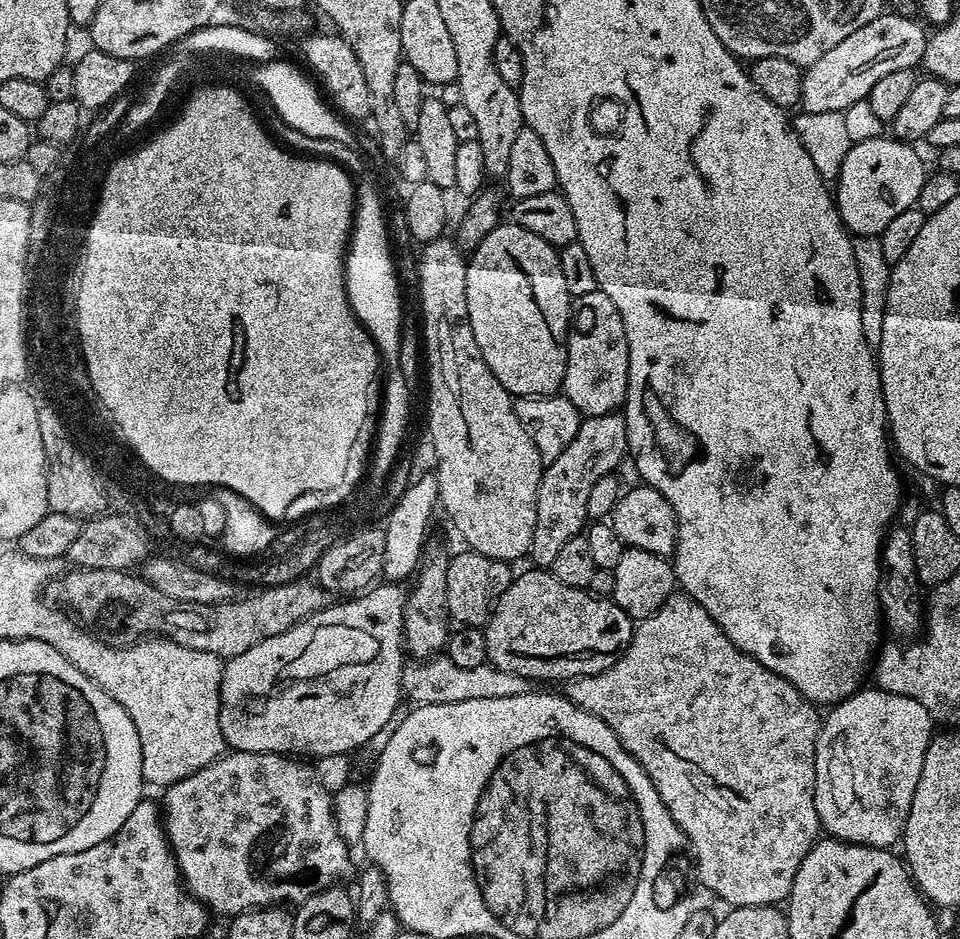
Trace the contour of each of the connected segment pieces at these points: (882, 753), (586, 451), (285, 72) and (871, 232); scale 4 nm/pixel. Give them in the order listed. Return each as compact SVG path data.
M872 686L862 688L852 696L847 696L839 704L831 705L829 716L823 717L818 742L816 743L816 789L814 790L814 806L818 810L820 827L831 839L844 840L847 844L861 844L871 848L891 849L892 843L899 841L904 835L906 818L910 814L910 802L914 802L914 790L918 787L918 777L922 774L922 758L926 758L928 743L934 735L934 721L922 702L914 702L914 698L882 691Z
M611 412L605 416L590 416L581 419L574 442L554 458L554 462L544 469L544 476L538 486L536 499L536 521L534 538L530 542L528 556L535 567L551 569L554 558L562 551L565 542L581 535L589 519L586 501L590 490L598 478L613 475L623 460L629 455L628 439L623 415Z
M277 58L272 62L261 63L255 67L257 69L252 76L255 84L270 100L273 106L271 109L275 115L308 137L322 138L353 147L354 134L348 128L350 126L337 113L334 113L333 107L326 100L324 102L319 97L322 97L319 87L314 82L313 85L296 67L282 61L283 59Z
M872 136L869 140L857 139L851 150L846 154L846 162L842 162L840 177L834 182L834 199L836 209L844 227L853 237L874 236L879 237L882 230L902 210L917 207L920 195L924 192L924 160L915 152L911 143L884 136Z

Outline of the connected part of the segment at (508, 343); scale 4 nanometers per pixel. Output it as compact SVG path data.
M501 222L477 248L471 249L466 263L466 310L474 342L478 342L480 357L490 366L494 378L512 395L555 396L563 389L566 374L566 346L570 297L562 279L560 254L551 244L542 242L538 234L522 230L522 226Z

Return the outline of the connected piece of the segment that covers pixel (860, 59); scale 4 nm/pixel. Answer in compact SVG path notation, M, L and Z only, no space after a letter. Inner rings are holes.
M895 10L881 11L866 26L858 26L854 34L842 38L834 50L826 50L818 62L803 69L799 107L810 114L844 114L859 100L867 101L870 90L885 74L903 68L915 69L924 59L929 33L924 32L925 25L919 19L912 18Z

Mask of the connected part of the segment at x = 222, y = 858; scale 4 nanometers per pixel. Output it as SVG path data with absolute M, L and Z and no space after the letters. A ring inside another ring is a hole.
M232 750L221 756L220 759L210 762L210 766L167 785L163 792L164 832L168 835L168 845L172 847L172 855L175 856L176 864L180 868L180 878L184 882L184 887L191 892L194 899L204 903L209 913L216 915L217 912L218 915L224 916L223 918L231 918L240 912L249 912L251 908L280 906L288 902L284 900L290 899L295 892L311 894L339 885L344 882L348 871L352 868L352 860L348 857L348 844L344 841L339 826L336 825L336 812L332 809L333 793L328 792L326 786L322 786L322 782L318 782L315 767L303 759L285 756L279 752L237 752Z

